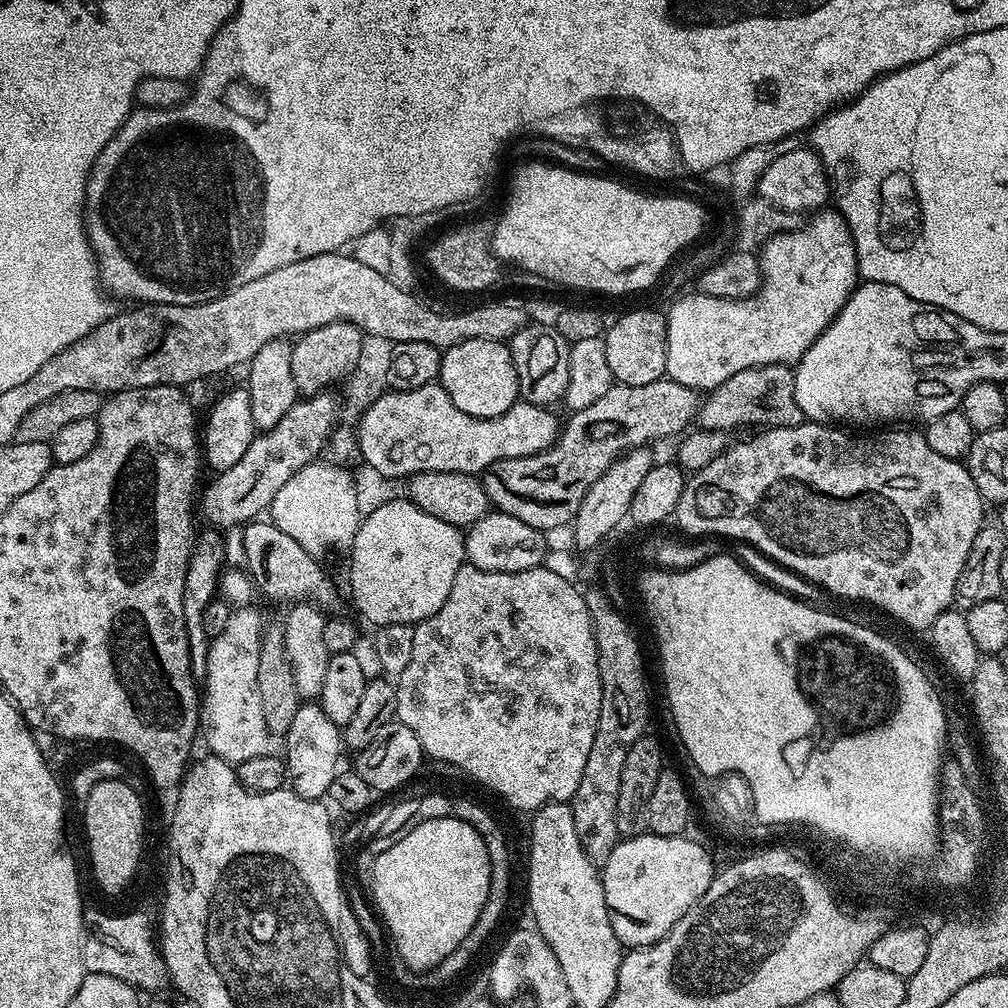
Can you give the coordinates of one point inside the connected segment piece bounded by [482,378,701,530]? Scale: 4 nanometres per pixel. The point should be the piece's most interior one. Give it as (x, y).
(545, 490)

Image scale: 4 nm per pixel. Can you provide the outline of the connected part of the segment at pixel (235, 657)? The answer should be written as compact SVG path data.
M256 606L237 608L229 611L226 630L222 630L222 634L211 637L208 646L207 673L202 678L199 731L202 733L202 740L204 736L205 742L208 743L207 751L233 766L246 762L246 758L262 758L273 755L277 751L277 737L266 726L266 718L262 714L262 702L258 698L258 654L260 638L264 634L265 627L266 620L260 617Z

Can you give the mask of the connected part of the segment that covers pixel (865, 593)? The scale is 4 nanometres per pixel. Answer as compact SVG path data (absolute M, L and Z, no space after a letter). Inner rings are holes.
M805 422L798 426L790 426L789 428L770 428L760 430L757 436L752 436L749 440L744 440L741 444L725 447L724 453L718 458L711 460L706 466L702 466L695 473L698 476L736 476L736 496L740 496L740 500L744 500L744 504L748 504L748 508L752 508L752 545L753 549L764 551L772 560L777 560L784 568L789 568L792 572L797 572L800 576L805 576L808 580L813 580L816 584L821 584L828 592L833 592L836 596L845 596L848 600L865 600L868 604L873 604L876 608L881 608L884 612L889 612L896 620L901 620L908 628L924 628L931 629L934 618L938 618L938 614L949 611L953 607L954 601L957 599L956 587L960 581L962 570L966 566L966 558L970 558L970 546L974 546L974 538L978 538L978 530L985 527L984 508L986 509L986 501L978 494L978 486L974 486L974 478L968 473L967 463L959 460L951 460L950 458L942 458L942 454L938 454L930 447L930 442L926 442L923 431L917 432L888 432L892 430L884 430L881 436L851 436L851 431L845 430L840 426L829 426L827 424L814 424Z

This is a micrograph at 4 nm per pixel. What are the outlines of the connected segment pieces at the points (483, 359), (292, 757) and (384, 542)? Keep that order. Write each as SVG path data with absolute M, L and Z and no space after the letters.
M474 338L443 349L438 383L450 394L450 402L474 418L494 418L506 414L521 399L518 374L511 347L503 340Z
M301 703L290 730L286 733L288 756L286 755L286 772L290 777L290 787L302 798L319 800L327 797L330 782L334 782L337 772L341 771L340 752L342 753L341 725L330 722L320 709L319 703Z
M407 498L388 500L360 521L360 528L350 549L352 561L348 564L348 584L352 587L352 600L356 608L372 623L420 624L426 618L442 610L442 602L450 598L450 586L454 586L454 574L466 563L464 554L465 533L434 514L426 514Z

